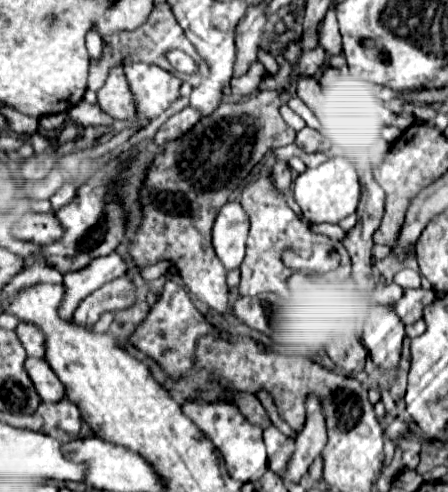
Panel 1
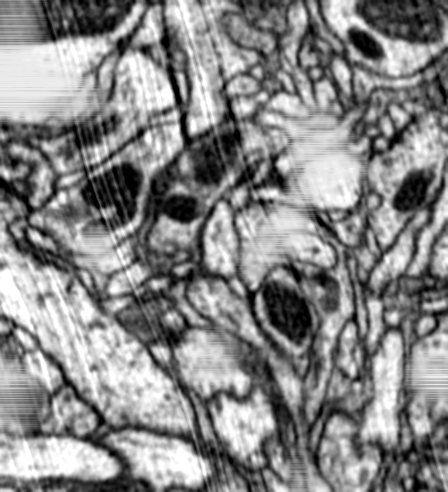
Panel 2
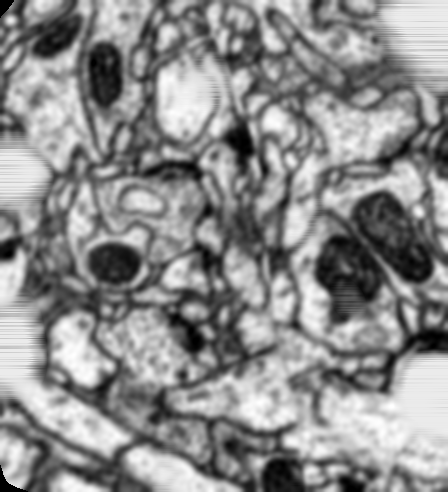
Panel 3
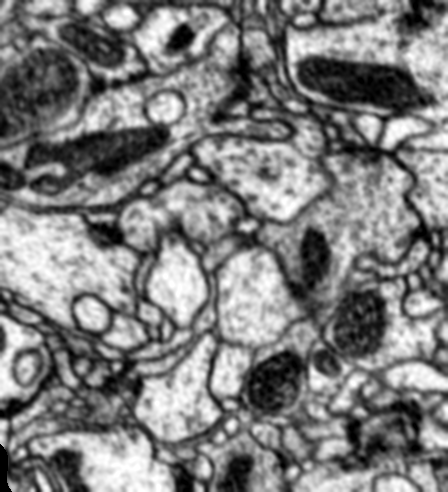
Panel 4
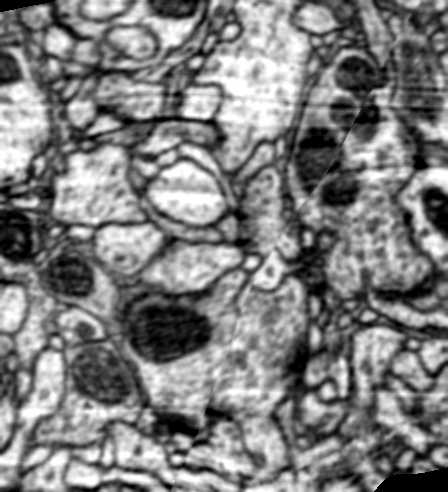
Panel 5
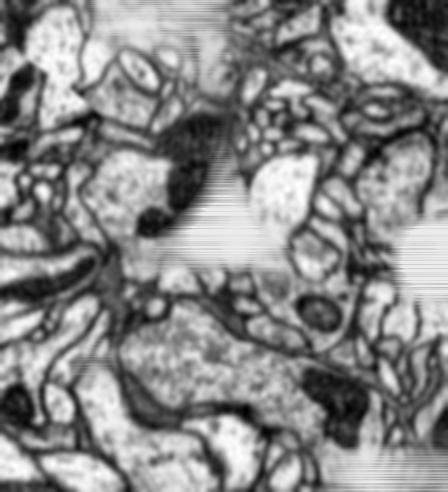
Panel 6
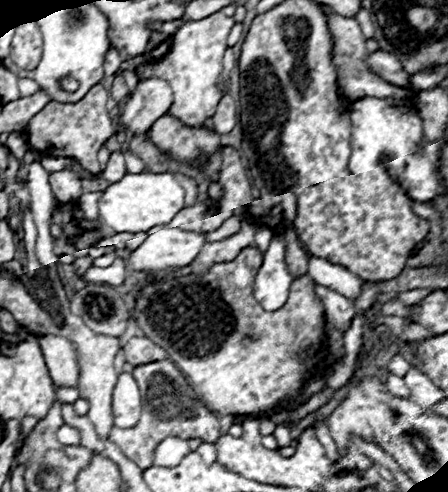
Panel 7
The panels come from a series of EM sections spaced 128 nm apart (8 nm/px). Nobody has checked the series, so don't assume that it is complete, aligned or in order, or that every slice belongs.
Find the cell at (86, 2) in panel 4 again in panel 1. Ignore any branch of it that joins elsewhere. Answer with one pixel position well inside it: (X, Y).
(310, 444)

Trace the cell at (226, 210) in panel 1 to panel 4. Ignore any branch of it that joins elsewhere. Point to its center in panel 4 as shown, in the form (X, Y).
(227, 372)

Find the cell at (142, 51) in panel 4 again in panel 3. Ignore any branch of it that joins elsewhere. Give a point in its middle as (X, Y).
(69, 342)

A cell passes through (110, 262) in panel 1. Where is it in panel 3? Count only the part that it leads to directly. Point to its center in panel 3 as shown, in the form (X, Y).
(280, 302)

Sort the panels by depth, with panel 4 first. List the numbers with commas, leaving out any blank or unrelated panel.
4, 5, 7, 6, 1, 2, 3

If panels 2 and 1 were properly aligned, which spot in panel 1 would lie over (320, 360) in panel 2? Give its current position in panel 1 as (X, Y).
(319, 364)

